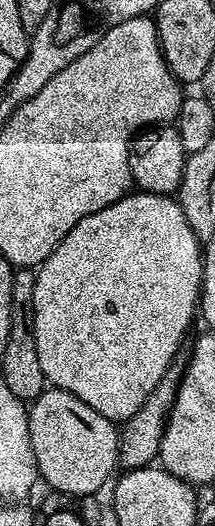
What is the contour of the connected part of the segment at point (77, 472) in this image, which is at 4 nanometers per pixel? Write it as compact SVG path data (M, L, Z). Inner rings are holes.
M59 387L43 391L40 398L29 404L28 414L32 453L43 484L46 482L48 486L55 487L62 495L81 497L101 492L101 487L111 482L114 466L117 468L120 463L120 431L111 420Z

